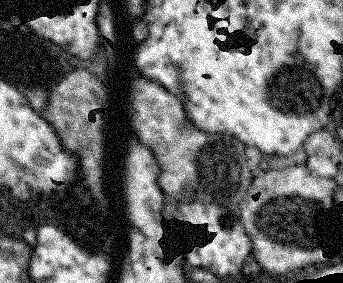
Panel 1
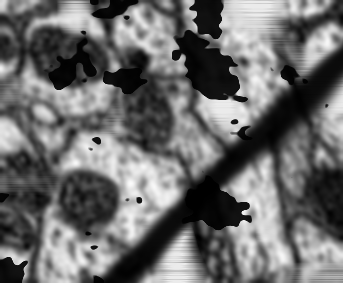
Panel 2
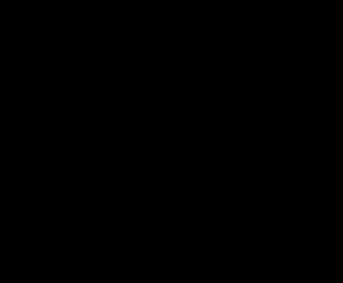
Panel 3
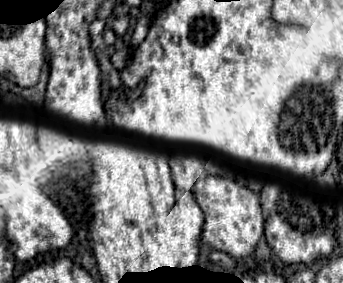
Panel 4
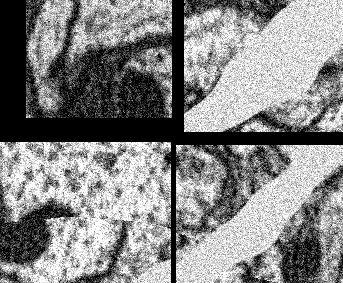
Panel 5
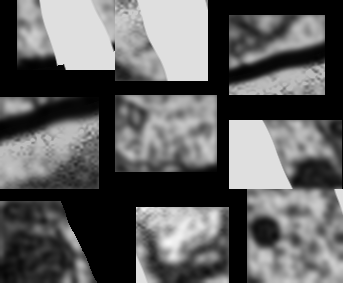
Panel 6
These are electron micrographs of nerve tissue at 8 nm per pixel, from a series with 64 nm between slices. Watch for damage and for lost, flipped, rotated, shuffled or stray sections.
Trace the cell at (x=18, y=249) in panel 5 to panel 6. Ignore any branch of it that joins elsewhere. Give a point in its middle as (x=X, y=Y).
(x=328, y=266)

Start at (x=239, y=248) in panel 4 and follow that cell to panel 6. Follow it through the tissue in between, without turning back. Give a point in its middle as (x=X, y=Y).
(x=183, y=232)

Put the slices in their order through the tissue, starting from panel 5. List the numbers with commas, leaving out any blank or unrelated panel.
5, 6, 4, 1, 2

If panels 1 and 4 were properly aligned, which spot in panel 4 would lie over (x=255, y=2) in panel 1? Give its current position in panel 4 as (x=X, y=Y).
(x=243, y=61)

